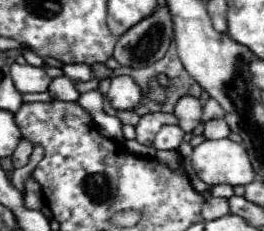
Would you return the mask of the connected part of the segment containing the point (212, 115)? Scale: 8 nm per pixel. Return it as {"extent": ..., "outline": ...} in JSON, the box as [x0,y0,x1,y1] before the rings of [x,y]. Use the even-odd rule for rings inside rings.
{"extent":[201,99,225,121],"outline":[[[209,99],[205,103],[205,111],[203,111],[203,117],[201,121],[209,121],[209,119],[217,119],[217,117],[223,117],[225,111],[219,107],[219,103],[215,103],[215,99]]]}

